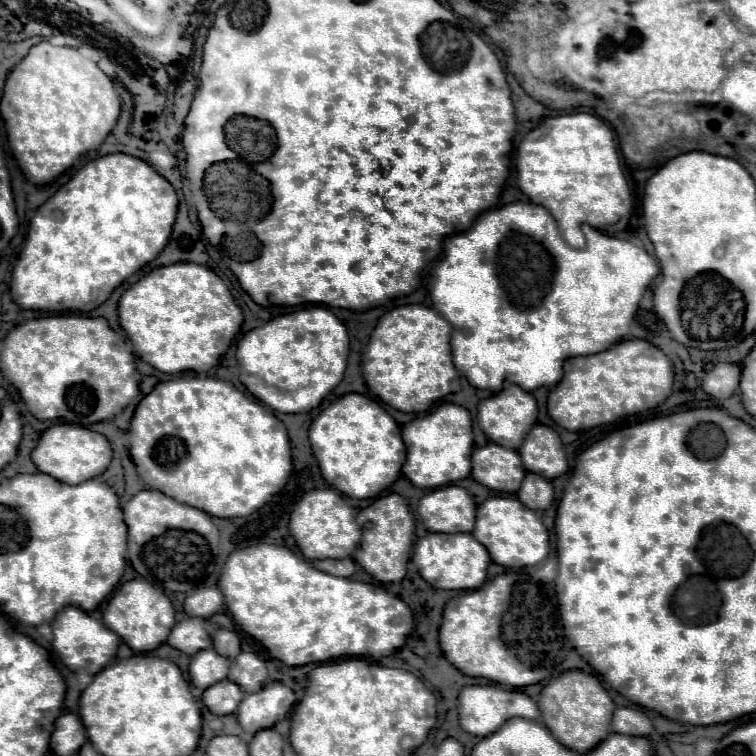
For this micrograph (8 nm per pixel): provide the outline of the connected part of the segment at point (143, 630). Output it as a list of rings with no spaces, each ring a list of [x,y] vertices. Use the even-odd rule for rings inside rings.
[[[146,580],[124,582],[108,600],[104,610],[104,624],[112,628],[134,652],[152,652],[166,642],[168,632],[176,622],[176,612],[170,598],[156,584]]]

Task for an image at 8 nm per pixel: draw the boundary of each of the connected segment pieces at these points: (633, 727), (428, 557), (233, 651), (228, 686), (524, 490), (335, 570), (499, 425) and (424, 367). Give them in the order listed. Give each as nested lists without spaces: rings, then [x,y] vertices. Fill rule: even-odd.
[[[616,708],[612,718],[612,730],[632,736],[650,736],[654,726],[652,720],[638,708]]]
[[[426,534],[416,542],[412,562],[416,564],[420,576],[440,590],[476,590],[486,580],[486,570],[490,566],[488,550],[472,534]]]
[[[218,628],[212,636],[214,640],[214,650],[220,652],[226,658],[236,658],[240,654],[240,638],[236,632],[226,630],[226,628]]]
[[[222,680],[222,682],[214,684],[214,686],[210,686],[202,694],[202,700],[208,706],[208,710],[218,714],[218,716],[232,714],[238,708],[242,698],[244,698],[242,688],[238,684],[234,684],[234,682],[230,682],[230,680]]]
[[[528,472],[524,476],[524,484],[518,490],[518,500],[532,508],[532,510],[546,510],[550,508],[554,498],[554,490],[550,480],[544,480],[544,476],[536,476],[534,472]]]
[[[342,558],[342,560],[316,560],[314,566],[322,572],[328,572],[332,576],[344,576],[350,578],[356,570],[356,564],[352,558]]]
[[[508,384],[508,388],[500,390],[498,394],[482,400],[478,404],[478,426],[482,432],[496,444],[504,448],[518,450],[520,444],[524,442],[524,436],[528,430],[536,424],[536,398],[530,392],[524,392],[522,388],[516,388],[516,384]]]
[[[404,304],[386,312],[372,330],[370,348],[362,364],[370,392],[402,412],[428,410],[440,398],[458,392],[460,374],[452,364],[450,332],[452,326],[424,304]]]

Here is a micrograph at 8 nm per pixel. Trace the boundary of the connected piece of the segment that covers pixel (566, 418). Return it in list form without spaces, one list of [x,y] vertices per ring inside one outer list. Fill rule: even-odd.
[[[622,340],[604,352],[568,358],[564,378],[548,394],[548,414],[566,430],[590,430],[660,406],[670,396],[672,382],[672,362],[660,348],[646,340]]]

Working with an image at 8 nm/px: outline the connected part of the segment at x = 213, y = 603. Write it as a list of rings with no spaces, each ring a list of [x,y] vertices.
[[[198,588],[184,602],[184,612],[188,616],[210,618],[224,608],[224,596],[220,596],[218,588]]]

